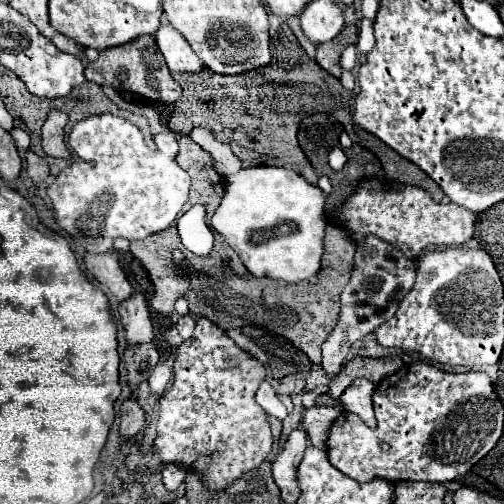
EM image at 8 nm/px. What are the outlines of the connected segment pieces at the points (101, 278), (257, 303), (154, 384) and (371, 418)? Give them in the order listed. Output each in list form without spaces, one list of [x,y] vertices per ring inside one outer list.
[[[117,252],[102,254],[102,256],[86,254],[84,264],[92,272],[92,276],[100,284],[104,284],[120,302],[130,298],[134,289],[131,284],[128,284],[127,275],[120,265]]]
[[[176,220],[160,234],[152,234],[140,244],[132,244],[132,254],[144,264],[144,268],[150,274],[150,280],[154,284],[154,298],[150,300],[150,306],[158,314],[172,314],[174,312],[174,302],[180,296],[188,298],[190,304],[190,314],[210,318],[214,324],[218,324],[222,330],[232,330],[232,328],[242,328],[242,326],[262,326],[268,328],[270,332],[276,332],[290,340],[296,348],[308,354],[312,362],[322,362],[322,352],[320,346],[328,338],[328,334],[336,326],[336,318],[340,312],[340,294],[344,284],[350,280],[350,272],[354,266],[354,244],[342,232],[338,226],[326,226],[326,236],[324,236],[324,254],[322,254],[322,268],[318,274],[308,280],[308,282],[298,282],[298,284],[288,284],[288,282],[278,282],[278,280],[268,280],[268,278],[254,278],[244,270],[244,276],[238,276],[238,263],[242,263],[239,256],[226,244],[220,234],[215,233],[214,250],[206,258],[196,258],[188,256],[182,266],[172,262],[172,250],[180,250],[182,243],[176,228]]]
[[[156,364],[156,368],[152,370],[152,374],[150,374],[150,378],[148,378],[148,384],[150,384],[150,388],[152,388],[152,392],[154,394],[164,394],[164,390],[166,390],[166,386],[168,386],[168,382],[172,380],[172,370],[166,366],[166,364]]]
[[[356,378],[346,392],[342,394],[342,408],[346,412],[354,412],[358,414],[366,424],[370,424],[374,429],[376,418],[374,410],[372,410],[372,392],[374,392],[374,384],[366,378]]]

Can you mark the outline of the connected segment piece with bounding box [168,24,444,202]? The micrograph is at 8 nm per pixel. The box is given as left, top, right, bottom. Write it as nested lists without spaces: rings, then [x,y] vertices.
[[[282,24],[278,32],[272,36],[270,48],[274,60],[268,66],[242,72],[236,76],[222,76],[210,70],[204,70],[202,74],[174,74],[174,78],[182,84],[184,92],[182,98],[178,98],[178,102],[174,104],[168,128],[172,128],[172,132],[180,136],[188,136],[192,128],[198,126],[208,128],[214,132],[216,140],[228,144],[232,152],[234,146],[242,146],[254,152],[252,158],[246,160],[256,160],[256,162],[260,160],[262,164],[294,168],[294,172],[300,174],[306,182],[318,184],[318,174],[310,166],[308,158],[302,154],[296,134],[298,134],[298,124],[302,122],[304,116],[314,112],[324,112],[334,116],[346,128],[354,144],[360,144],[378,156],[390,180],[424,188],[432,194],[436,202],[444,198],[440,186],[414,162],[402,158],[398,152],[390,150],[382,140],[378,140],[374,134],[366,132],[364,128],[352,122],[356,94],[352,90],[346,90],[338,78],[334,78],[312,58],[308,58],[306,50],[298,44],[296,36],[286,24]]]

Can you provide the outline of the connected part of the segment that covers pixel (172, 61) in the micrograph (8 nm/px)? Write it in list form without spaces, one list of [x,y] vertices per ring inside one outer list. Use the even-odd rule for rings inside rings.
[[[170,24],[160,26],[154,36],[170,72],[200,72],[204,68],[202,60],[194,54],[186,38],[178,34],[178,30],[174,30]]]

